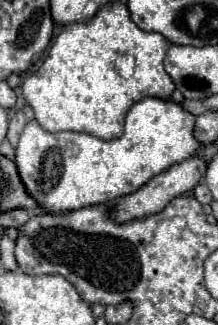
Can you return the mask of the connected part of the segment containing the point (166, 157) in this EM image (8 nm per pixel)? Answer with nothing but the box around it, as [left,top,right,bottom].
[16,97,202,213]

